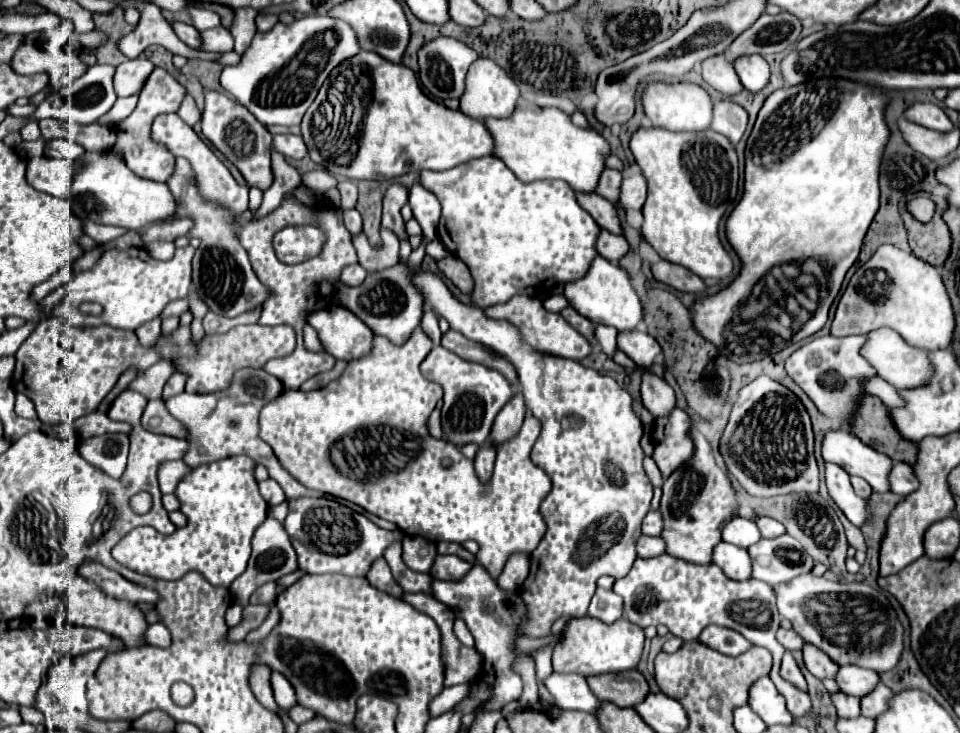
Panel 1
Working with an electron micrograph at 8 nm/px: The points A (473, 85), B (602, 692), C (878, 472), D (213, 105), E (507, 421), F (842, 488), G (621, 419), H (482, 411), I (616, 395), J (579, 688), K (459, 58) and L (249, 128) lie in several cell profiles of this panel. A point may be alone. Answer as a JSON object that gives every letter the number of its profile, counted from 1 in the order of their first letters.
{"A":1,"B":2,"C":3,"D":4,"E":5,"F":6,"G":7,"H":8,"I":7,"J":9,"K":10,"L":4}

